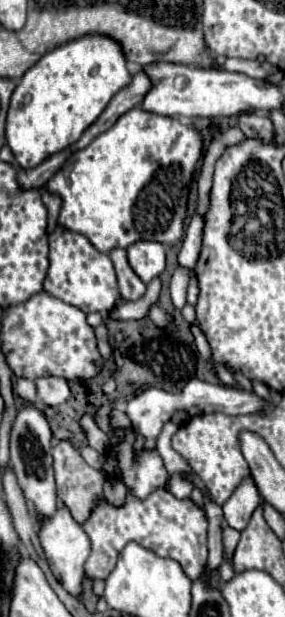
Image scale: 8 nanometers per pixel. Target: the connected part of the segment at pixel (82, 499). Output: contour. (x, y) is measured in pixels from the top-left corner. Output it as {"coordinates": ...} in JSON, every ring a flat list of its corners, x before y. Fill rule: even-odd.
{"coordinates":[[68,440,54,446,54,472,58,498,70,510,74,520,82,524,92,512,96,498,102,496,102,474,88,466]]}

